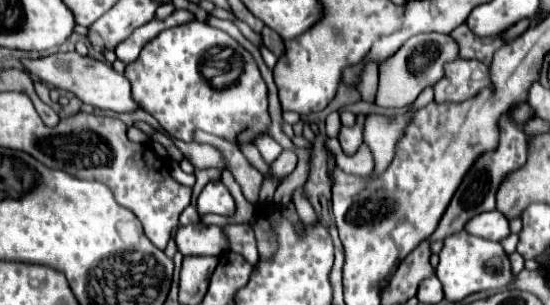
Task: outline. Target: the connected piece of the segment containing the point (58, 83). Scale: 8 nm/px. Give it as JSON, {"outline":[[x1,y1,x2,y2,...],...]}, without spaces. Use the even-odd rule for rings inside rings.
{"outline":[[55,53,43,59,21,59,21,63,25,65,27,71,31,71,33,75,37,75,41,81,57,87,57,89,65,89,75,93,83,103,89,103,97,109,111,109,117,113,131,113,131,111,139,111,141,105,131,97,131,83,127,81,127,77,123,73,117,73,109,63,91,59,91,57,81,57,79,53]]}

